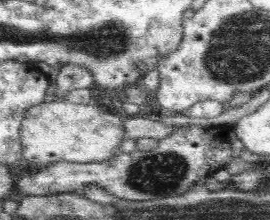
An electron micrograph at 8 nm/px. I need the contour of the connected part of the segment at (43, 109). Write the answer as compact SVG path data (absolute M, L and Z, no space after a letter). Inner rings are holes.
M53 100L42 102L27 107L24 113L19 115L21 144L23 147L23 159L30 164L48 165L60 161L90 163L106 161L118 154L117 148L123 140L125 117L104 111L103 107L91 102L89 104L74 104L66 100Z

